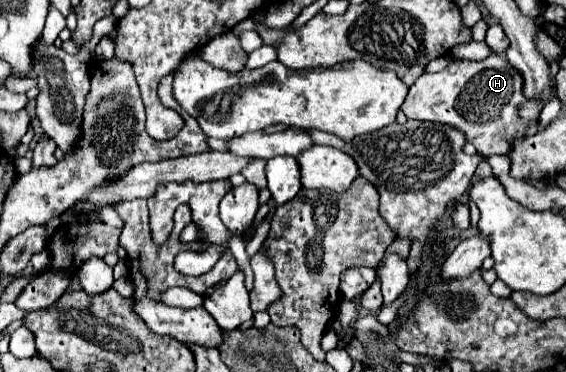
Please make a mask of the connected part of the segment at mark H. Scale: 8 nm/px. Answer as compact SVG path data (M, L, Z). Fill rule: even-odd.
M489 55L483 61L455 59L439 73L421 75L409 87L409 95L401 105L409 119L457 127L481 157L505 155L509 153L509 139L535 135L541 109L541 99L527 99L523 95L523 77L505 55Z

